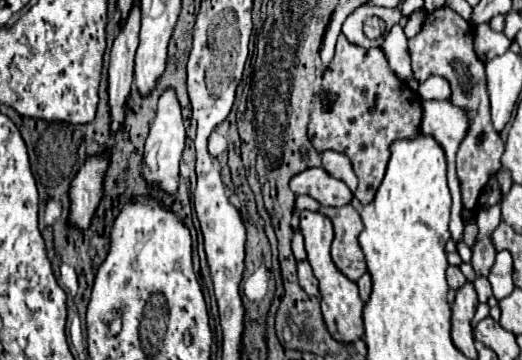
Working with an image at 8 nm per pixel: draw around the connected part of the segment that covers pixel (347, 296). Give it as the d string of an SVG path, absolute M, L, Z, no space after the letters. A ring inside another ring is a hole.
M304 210L300 214L300 230L302 230L302 236L304 236L308 262L312 266L312 272L314 272L316 280L318 280L320 308L322 308L326 330L330 332L330 336L334 340L344 342L344 344L352 344L352 342L356 342L356 340L360 340L364 336L364 328L362 328L362 308L364 308L364 302L358 296L358 286L352 280L348 280L334 266L334 262L330 258L330 242L334 238L332 222L330 222L330 218L326 218L326 216L318 214L318 212Z

